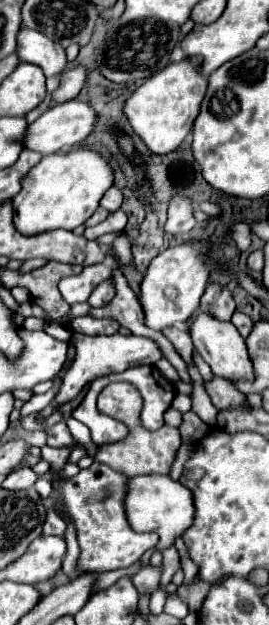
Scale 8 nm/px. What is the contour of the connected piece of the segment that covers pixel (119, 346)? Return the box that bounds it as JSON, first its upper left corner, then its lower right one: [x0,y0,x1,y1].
[38,335,162,421]

